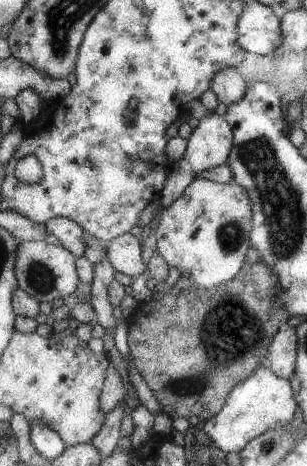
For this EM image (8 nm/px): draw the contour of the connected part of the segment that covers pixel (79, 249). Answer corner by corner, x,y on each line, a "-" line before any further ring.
55,217
47,221
46,229
53,234
62,246
68,248
75,256
82,257
87,250
86,231
76,220

